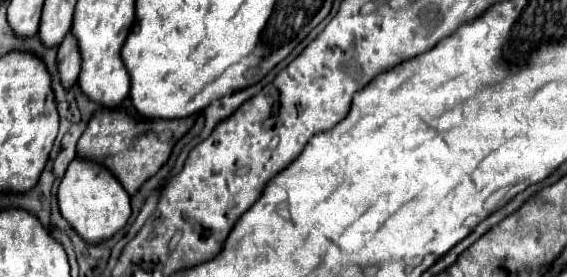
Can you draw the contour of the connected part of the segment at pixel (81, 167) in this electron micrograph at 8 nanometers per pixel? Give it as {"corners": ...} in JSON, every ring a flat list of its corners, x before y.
{"corners":[[75,158,57,192,59,200,59,210,61,216,71,224,71,228,87,242,87,244,101,244,109,240,117,230,121,230,129,216,131,216,131,206,129,206,129,194,123,190,123,186,117,182,117,178,105,170,99,164,85,162]]}

